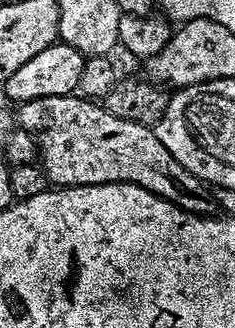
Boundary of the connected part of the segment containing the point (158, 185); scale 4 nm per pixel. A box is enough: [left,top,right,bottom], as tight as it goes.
[17,95,215,215]

